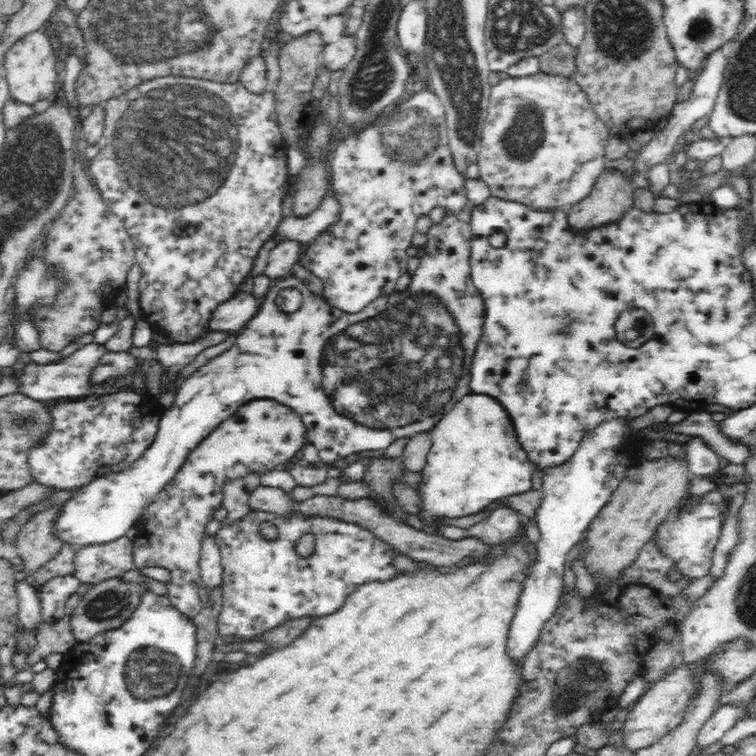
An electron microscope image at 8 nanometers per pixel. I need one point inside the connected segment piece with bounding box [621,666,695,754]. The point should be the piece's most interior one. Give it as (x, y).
(660, 708)

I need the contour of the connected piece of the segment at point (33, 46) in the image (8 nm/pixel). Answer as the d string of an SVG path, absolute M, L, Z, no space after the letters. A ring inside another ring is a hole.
M38 30L23 36L6 52L3 60L3 76L6 78L7 88L11 100L26 105L36 104L57 90L57 76L60 71L60 63L54 50L53 42L44 30Z

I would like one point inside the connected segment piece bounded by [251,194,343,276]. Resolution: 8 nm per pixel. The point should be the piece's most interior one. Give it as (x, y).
(306, 229)

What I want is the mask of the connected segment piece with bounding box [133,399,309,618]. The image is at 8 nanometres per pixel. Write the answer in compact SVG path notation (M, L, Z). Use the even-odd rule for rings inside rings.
M250 399L242 404L230 418L218 424L190 452L186 462L178 470L173 482L166 485L158 498L149 504L141 515L141 521L136 525L137 535L133 538L134 564L137 568L158 566L170 572L170 580L165 583L166 596L171 605L182 614L193 618L203 608L200 601L200 569L198 566L199 554L204 540L205 527L213 520L214 510L222 505L223 494L221 486L226 480L244 478L248 472L267 472L275 466L291 459L300 449L309 444L307 429L301 417L292 408L275 401L274 399Z

